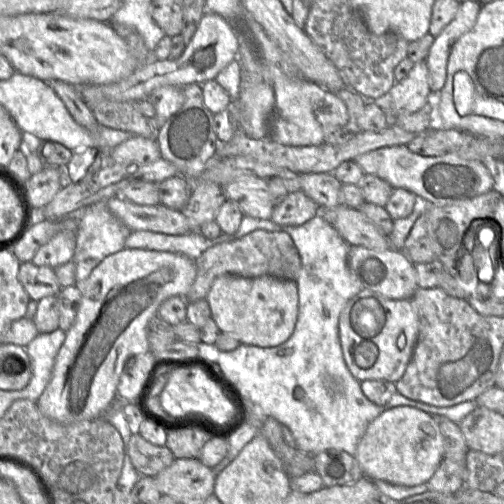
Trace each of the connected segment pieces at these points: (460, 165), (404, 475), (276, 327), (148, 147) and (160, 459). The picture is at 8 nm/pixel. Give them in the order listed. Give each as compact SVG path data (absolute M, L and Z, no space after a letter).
M396 145L361 154L354 161L364 173L378 176L394 189L405 188L437 206L474 198L491 191L494 186L494 180L482 162L467 160L454 153L428 157L413 153L406 145Z
M410 406L388 409L371 421L355 455L365 477L407 487L427 483L443 457L444 439L435 419Z
M236 275L217 277L206 296L211 316L219 330L236 337L241 344L258 347L275 347L284 343L293 333L298 318L298 287L292 280L271 276L248 278Z
M131 135L109 152L109 161L122 165L147 164L161 157L155 138Z
M132 434L129 440L129 456L134 468L141 476L157 476L175 460L171 450L154 445L140 434Z

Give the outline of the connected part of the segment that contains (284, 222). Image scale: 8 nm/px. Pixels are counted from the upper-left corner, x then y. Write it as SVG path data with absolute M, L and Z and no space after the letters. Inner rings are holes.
M301 190L289 193L282 203L274 207L271 220L281 226L300 226L315 217L319 206Z

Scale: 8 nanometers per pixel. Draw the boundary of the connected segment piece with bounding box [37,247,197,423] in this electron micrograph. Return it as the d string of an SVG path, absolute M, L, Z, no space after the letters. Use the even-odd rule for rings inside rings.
M125 247L105 257L83 282L75 283L81 291L79 308L56 356L50 382L37 401L41 413L59 423L104 417L117 399L117 387L126 362L150 350L147 338L149 321L158 315L159 306L167 298L185 297L196 275L195 260L182 254Z

